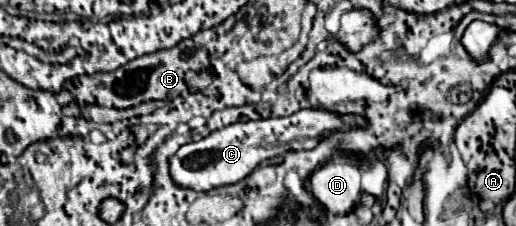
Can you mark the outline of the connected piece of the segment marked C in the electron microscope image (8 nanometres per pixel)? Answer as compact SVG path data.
M299 110L285 118L235 122L211 132L199 142L189 142L181 146L171 158L169 168L173 180L179 186L207 192L211 188L243 180L255 170L255 166L259 166L259 162L267 158L275 158L291 150L311 150L333 132L349 132L355 128L367 128L367 120L357 114L337 114L329 110Z

